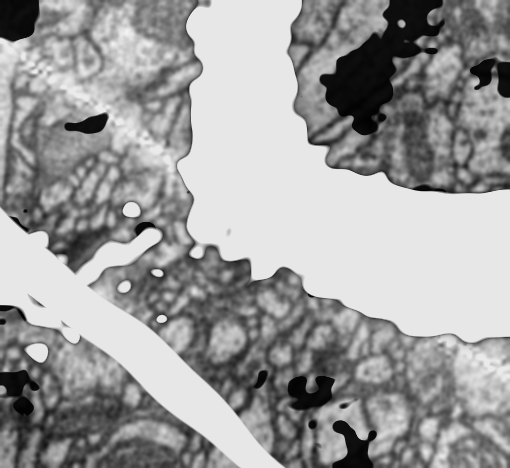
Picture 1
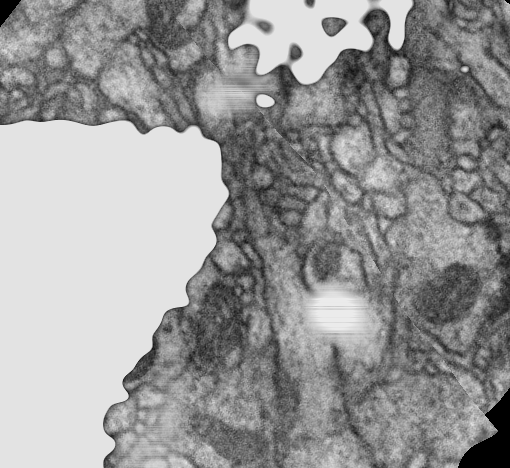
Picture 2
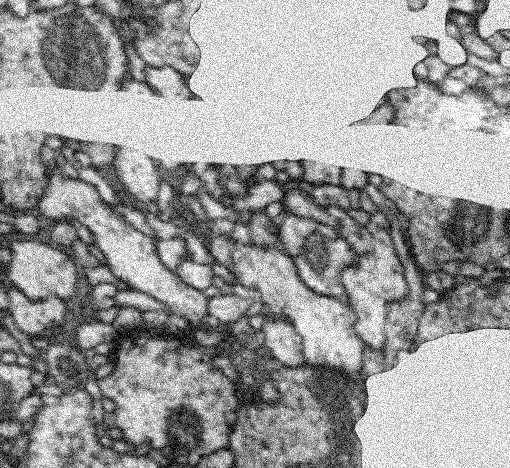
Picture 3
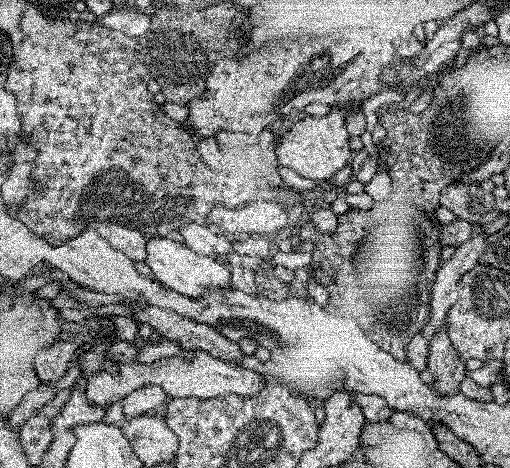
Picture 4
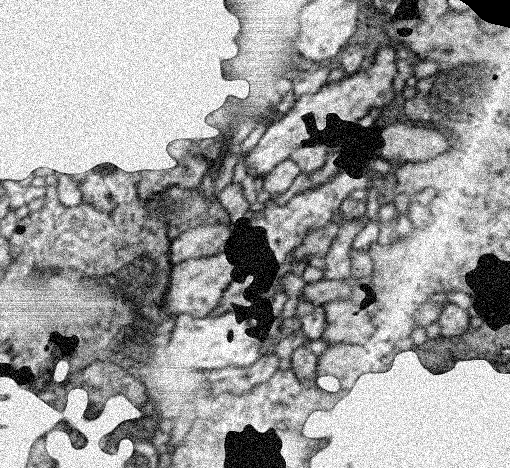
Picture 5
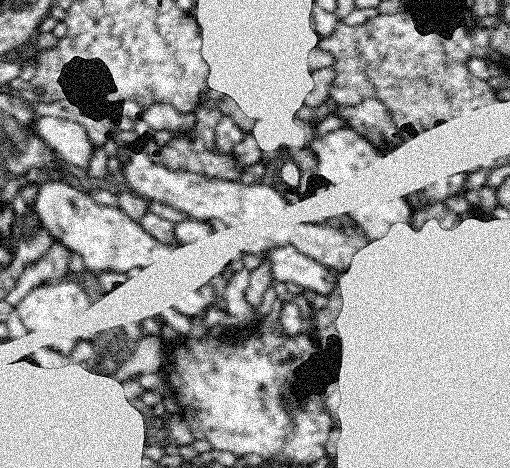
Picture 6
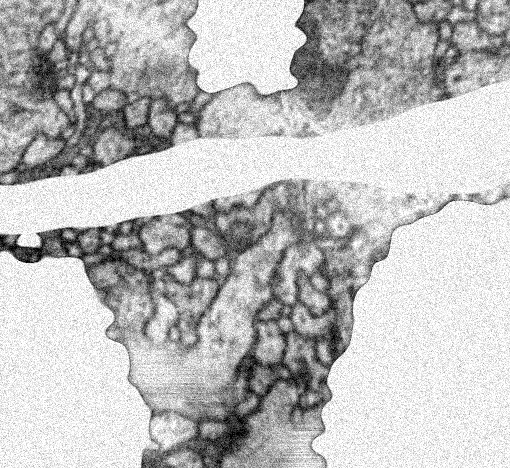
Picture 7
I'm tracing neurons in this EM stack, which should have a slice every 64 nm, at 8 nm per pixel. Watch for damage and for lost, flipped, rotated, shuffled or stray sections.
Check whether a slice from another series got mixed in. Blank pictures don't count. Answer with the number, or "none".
4

